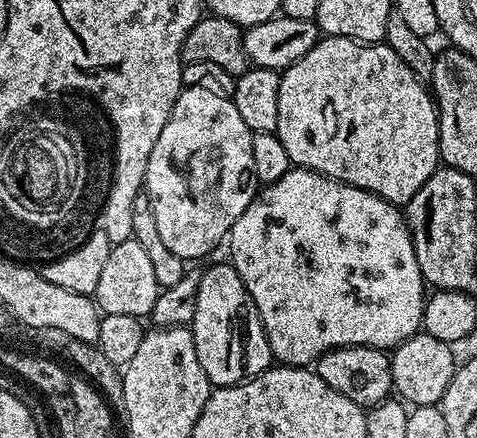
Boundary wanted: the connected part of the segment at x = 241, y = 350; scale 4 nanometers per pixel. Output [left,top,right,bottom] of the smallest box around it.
[189,261,272,387]

